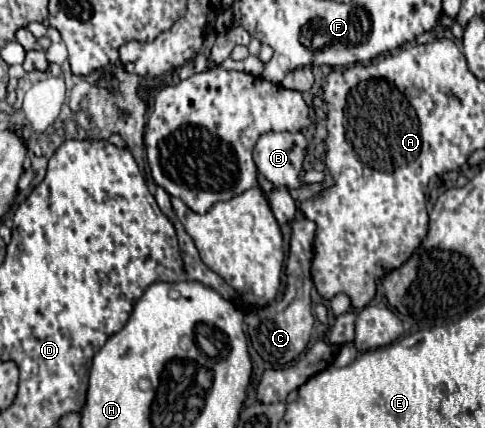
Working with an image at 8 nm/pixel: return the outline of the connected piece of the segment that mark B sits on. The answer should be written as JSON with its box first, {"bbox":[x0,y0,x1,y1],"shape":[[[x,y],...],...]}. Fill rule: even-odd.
{"bbox":[253,133,307,189],"shape":[[[265,133],[255,145],[253,159],[275,187],[299,189],[299,171],[305,159],[307,139],[303,133]]]}

